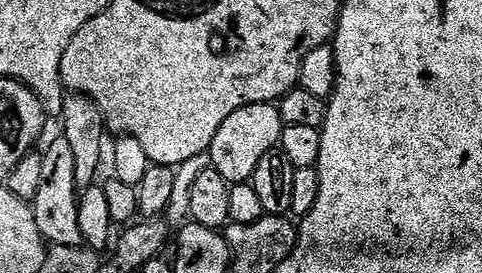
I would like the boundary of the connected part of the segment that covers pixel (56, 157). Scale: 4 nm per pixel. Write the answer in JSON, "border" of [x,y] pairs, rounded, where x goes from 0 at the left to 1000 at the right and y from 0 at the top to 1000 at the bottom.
{"border":[[[133,498],[104,527],[85,564],[89,586],[89,648],[81,670],[81,703],[68,722],[64,766],[73,791],[73,821],[81,821],[81,850],[95,890],[114,901],[164,901],[174,890],[176,868],[164,828],[164,685],[160,674],[160,586],[156,557],[147,549],[147,527]]]}

